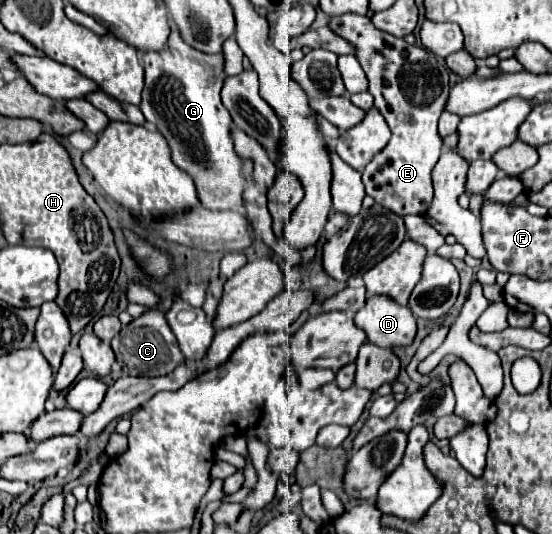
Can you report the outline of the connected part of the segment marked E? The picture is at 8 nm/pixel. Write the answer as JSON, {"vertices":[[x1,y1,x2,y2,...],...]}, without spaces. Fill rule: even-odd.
{"vertices":[[330,16,328,26,338,36,344,36,352,48,356,46,356,60,368,78,368,92,374,96,376,110,384,116,392,130,388,146,374,156,364,168,362,180,366,194,398,216,424,214,432,202,430,172,440,158,442,138,438,134,438,118,444,112,450,92,450,70,446,62,432,56,422,46,408,44,404,38,380,32,370,16]]}

